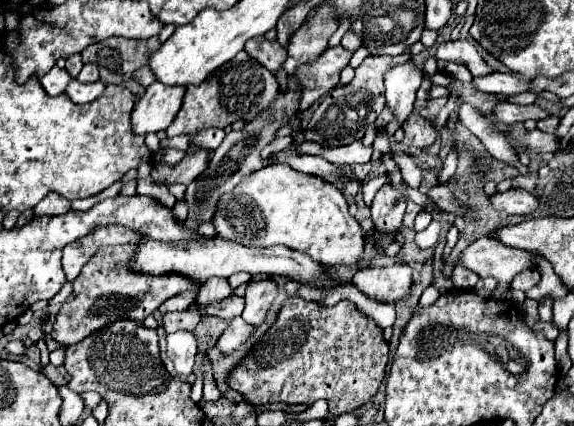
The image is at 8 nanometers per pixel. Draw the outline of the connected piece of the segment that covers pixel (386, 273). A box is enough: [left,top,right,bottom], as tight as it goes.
[351,264,413,304]

